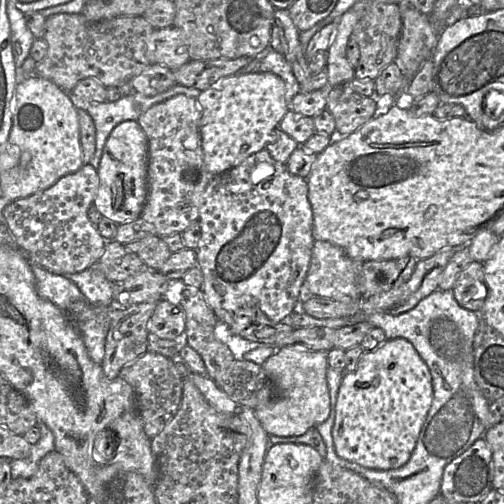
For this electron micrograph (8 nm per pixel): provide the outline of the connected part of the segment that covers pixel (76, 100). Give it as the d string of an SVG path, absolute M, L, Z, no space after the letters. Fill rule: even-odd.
M177 84L155 96L145 96L136 92L129 96L122 96L119 100L114 102L105 101L99 103L96 101L88 101L75 96L72 92L68 93L68 96L77 109L87 111L94 121L96 129L96 148L90 160L90 164L97 170L106 141L112 130L118 124L127 120L137 121L140 115L151 106L178 94L184 94L196 99L200 93L201 91L199 89Z

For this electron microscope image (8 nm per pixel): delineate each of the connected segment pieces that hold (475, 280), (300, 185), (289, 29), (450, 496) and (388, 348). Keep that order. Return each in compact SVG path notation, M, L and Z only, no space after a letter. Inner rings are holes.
M472 261L459 273L452 288L453 295L462 308L479 314L488 295L483 263Z
M264 148L238 166L211 176L202 196L197 222L201 227L195 250L197 266L203 275L201 291L224 331L229 333L237 317L252 315L252 308L261 310L274 323L282 322L292 313L309 269L315 241L306 178L291 174L286 164L274 160Z
M275 9L269 47L284 56L291 65L297 82L303 85L312 74L299 40L299 33L288 9Z
M480 437L445 466L440 494L450 502L479 502L493 488L492 482L492 451Z
M404 338L386 340L373 351L363 352L356 368L343 374L332 429L337 455L347 461L375 470L402 467L410 458L433 400L432 377L426 362Z

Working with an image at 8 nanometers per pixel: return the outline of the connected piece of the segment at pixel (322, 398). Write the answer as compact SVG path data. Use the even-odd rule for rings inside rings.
M283 347L262 365L271 380L276 397L255 410L255 415L269 436L301 436L326 421L330 413L330 395L326 380L327 352Z

